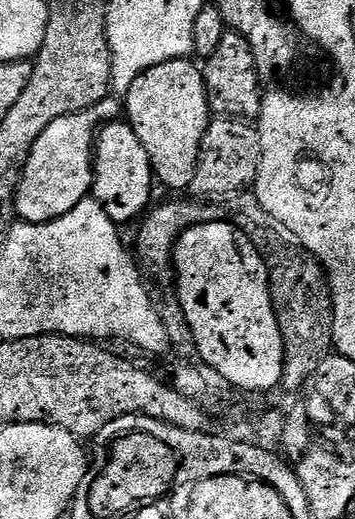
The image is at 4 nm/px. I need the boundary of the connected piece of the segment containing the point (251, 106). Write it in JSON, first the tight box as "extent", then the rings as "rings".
{"extent":[204,31,264,121],"rings":[[[226,31],[220,46],[216,46],[216,54],[205,57],[204,75],[211,113],[235,120],[257,121],[262,109],[264,84],[258,74],[256,58],[252,56],[252,46],[239,32]]]}

